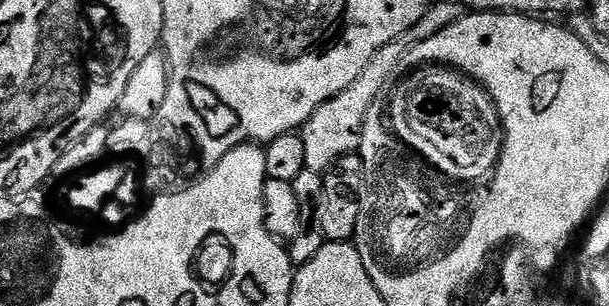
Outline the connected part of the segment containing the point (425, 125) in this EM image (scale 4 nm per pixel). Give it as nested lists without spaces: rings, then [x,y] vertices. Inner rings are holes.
[[[448,67],[413,71],[401,81],[392,97],[390,125],[396,136],[457,181],[476,183],[487,178],[504,149],[504,125],[490,94],[465,74]]]

